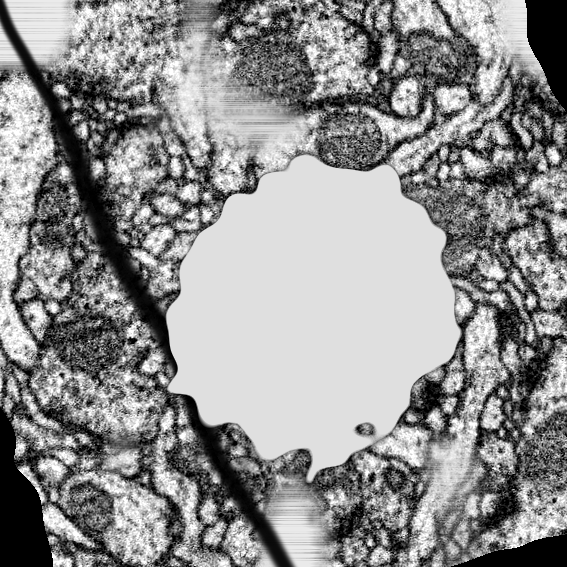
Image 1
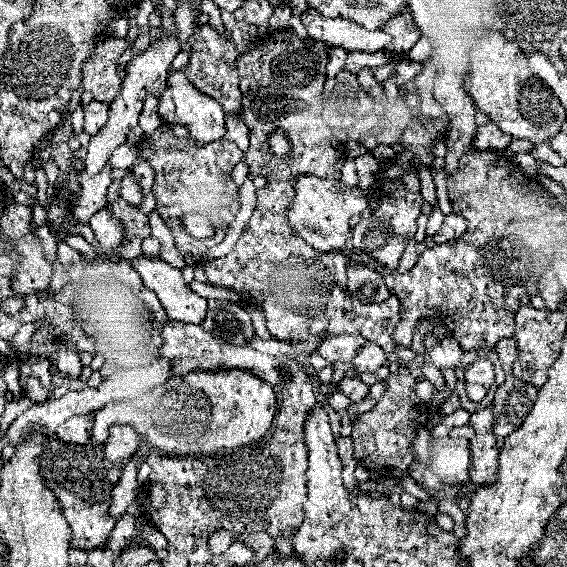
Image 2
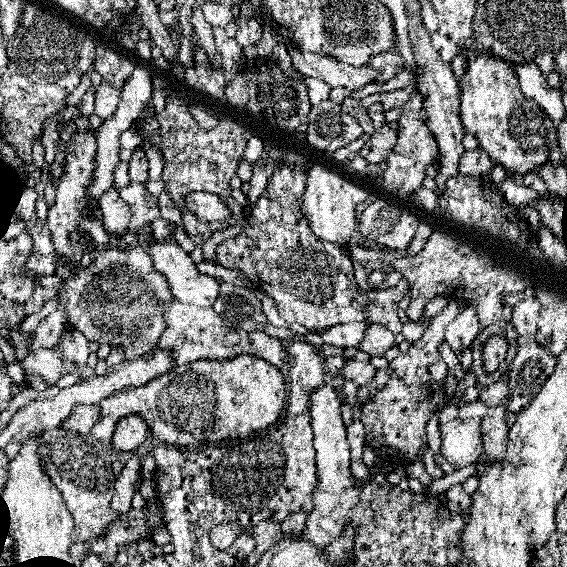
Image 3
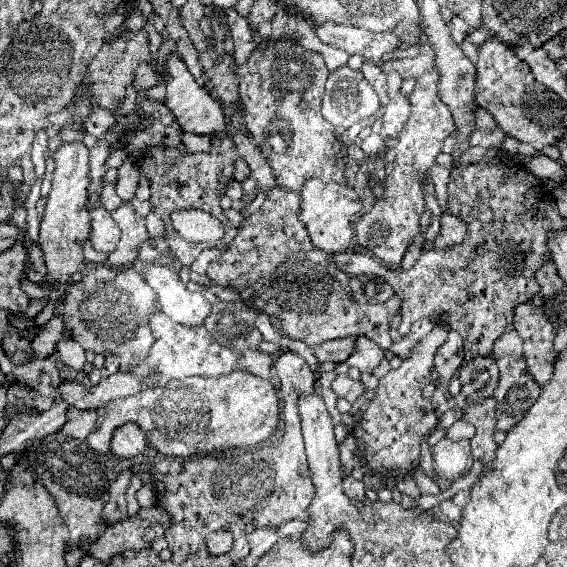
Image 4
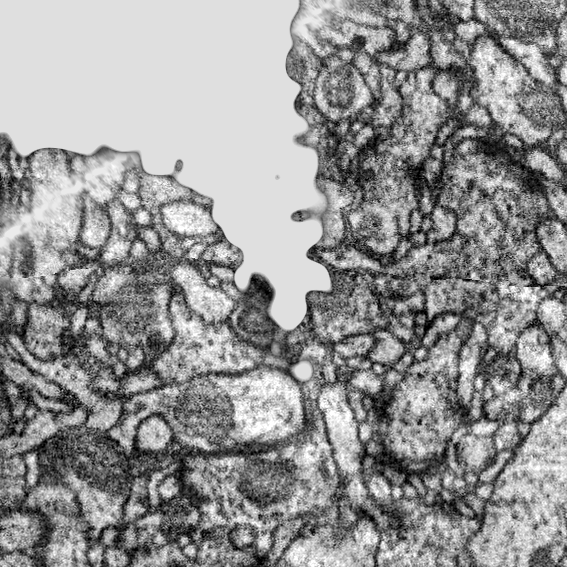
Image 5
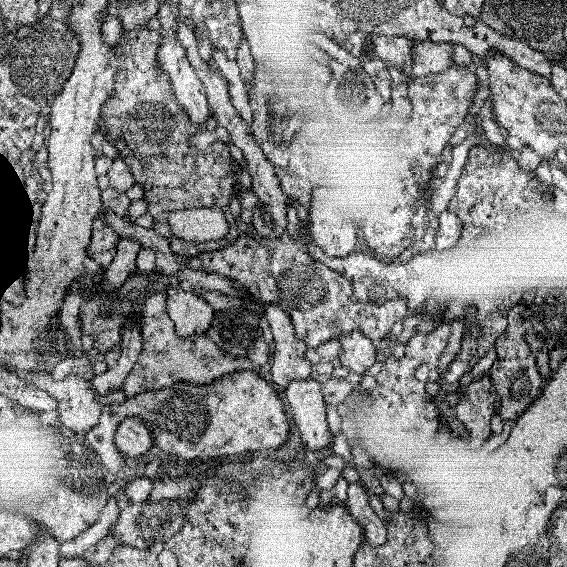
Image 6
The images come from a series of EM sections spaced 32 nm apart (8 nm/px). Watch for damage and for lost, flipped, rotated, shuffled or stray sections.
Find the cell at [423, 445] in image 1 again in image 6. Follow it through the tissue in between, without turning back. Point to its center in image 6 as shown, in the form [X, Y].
[190, 94]

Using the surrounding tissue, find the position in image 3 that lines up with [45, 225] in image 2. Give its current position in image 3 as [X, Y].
[54, 209]

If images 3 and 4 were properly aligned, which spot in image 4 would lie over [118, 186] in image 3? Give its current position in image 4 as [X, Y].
[108, 205]

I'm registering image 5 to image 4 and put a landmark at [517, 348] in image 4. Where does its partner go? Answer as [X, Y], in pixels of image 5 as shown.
[541, 343]

